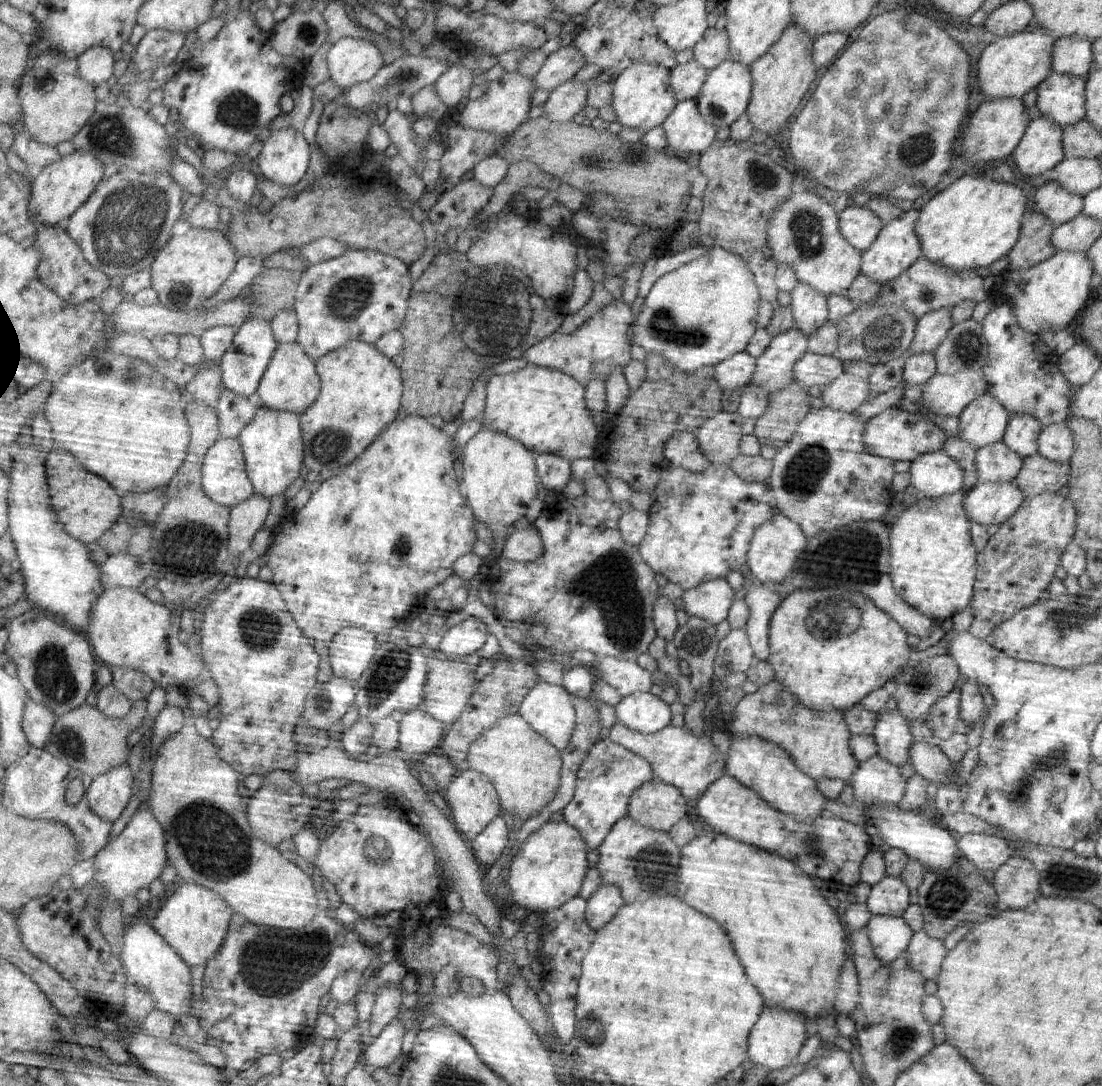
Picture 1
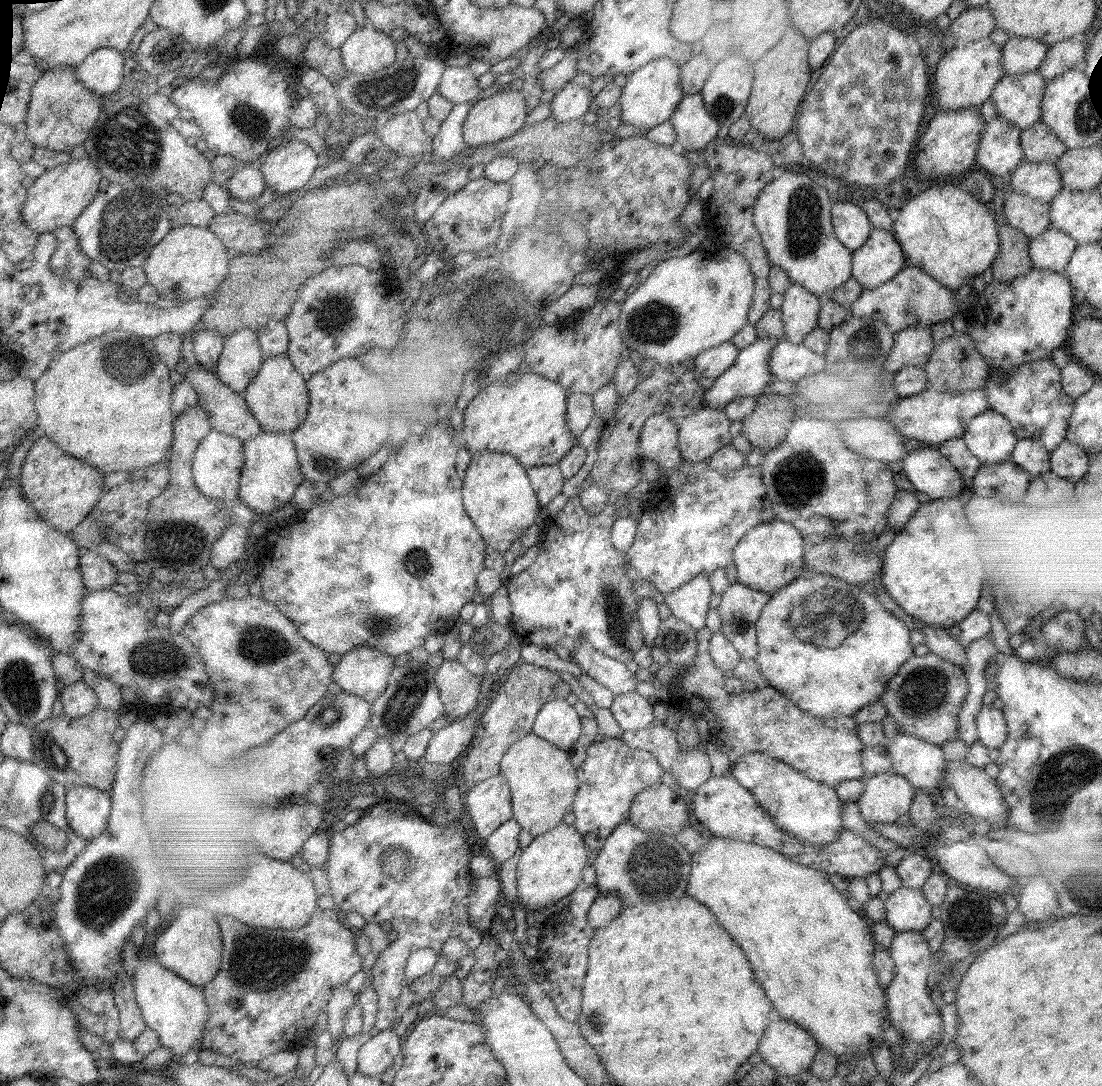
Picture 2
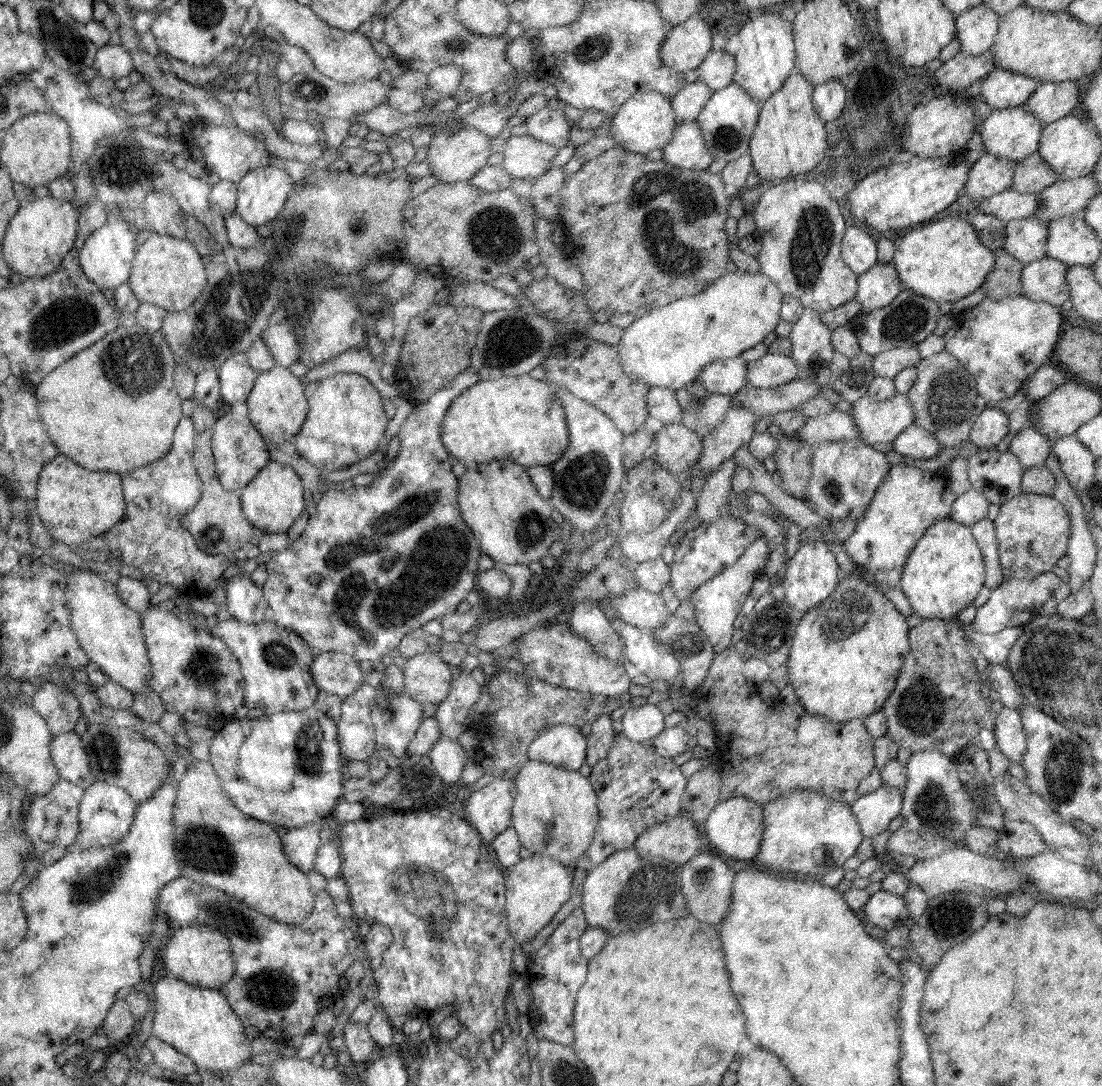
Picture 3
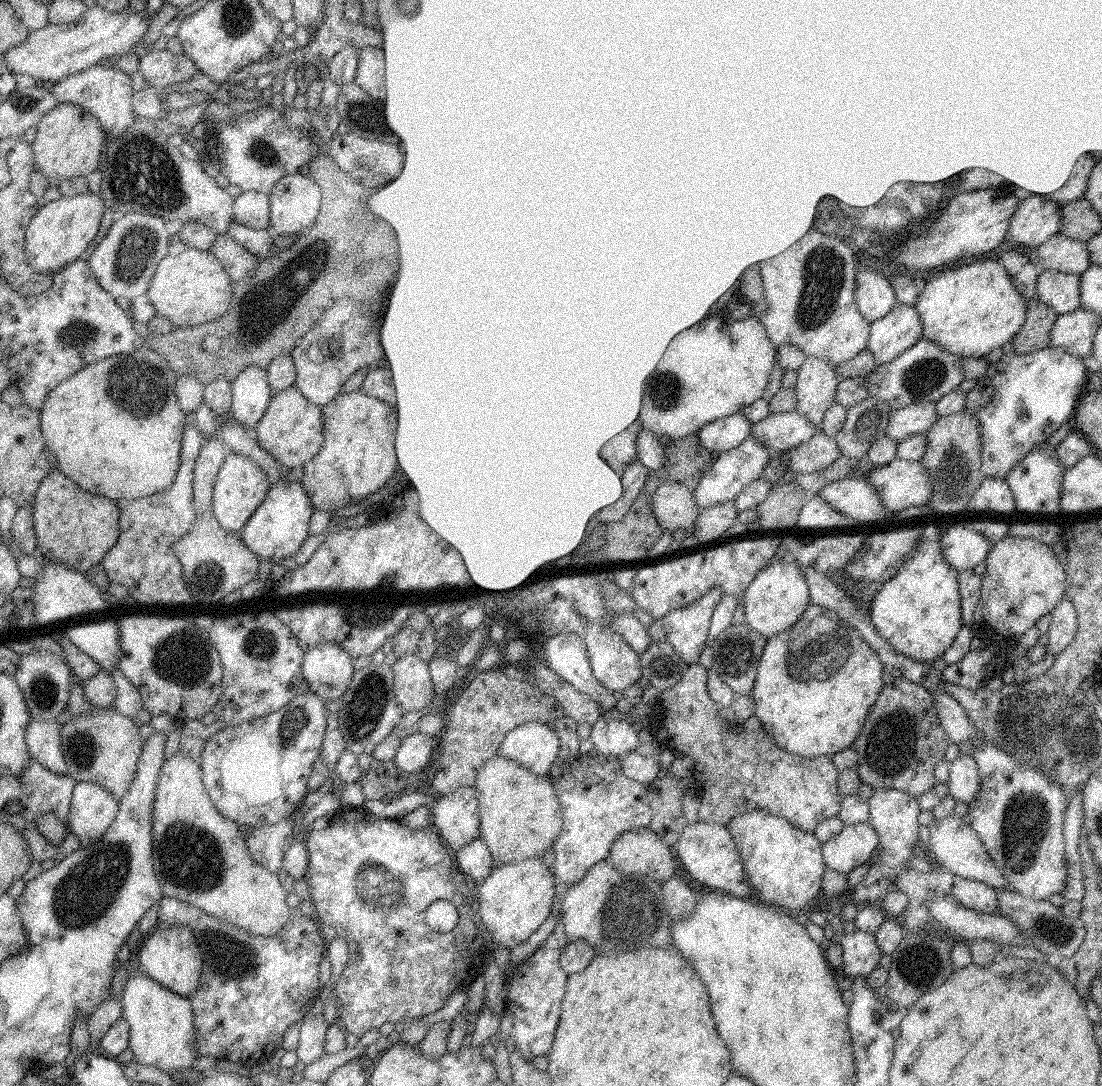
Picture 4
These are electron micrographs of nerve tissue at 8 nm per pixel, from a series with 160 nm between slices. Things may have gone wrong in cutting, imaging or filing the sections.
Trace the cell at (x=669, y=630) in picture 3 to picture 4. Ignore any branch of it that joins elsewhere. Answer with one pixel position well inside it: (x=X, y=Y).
(x=660, y=664)

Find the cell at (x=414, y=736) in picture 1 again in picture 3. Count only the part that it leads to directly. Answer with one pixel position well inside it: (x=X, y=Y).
(x=447, y=758)

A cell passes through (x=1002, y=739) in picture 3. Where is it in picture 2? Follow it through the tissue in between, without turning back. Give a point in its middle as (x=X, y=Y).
(x=991, y=726)

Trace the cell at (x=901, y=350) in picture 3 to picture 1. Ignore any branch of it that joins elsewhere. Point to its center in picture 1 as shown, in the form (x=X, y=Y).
(x=933, y=327)

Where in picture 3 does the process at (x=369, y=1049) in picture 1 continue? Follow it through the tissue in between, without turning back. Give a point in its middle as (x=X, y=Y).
(x=385, y=1078)

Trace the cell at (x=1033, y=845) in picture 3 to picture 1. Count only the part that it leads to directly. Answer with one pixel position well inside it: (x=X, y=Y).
(x=988, y=852)

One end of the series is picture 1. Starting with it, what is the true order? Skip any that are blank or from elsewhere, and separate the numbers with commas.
1, 2, 4, 3

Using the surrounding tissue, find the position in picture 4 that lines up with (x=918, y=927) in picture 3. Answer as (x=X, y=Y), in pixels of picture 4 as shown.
(x=885, y=977)

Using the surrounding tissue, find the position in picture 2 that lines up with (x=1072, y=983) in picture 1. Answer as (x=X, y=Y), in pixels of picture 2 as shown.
(x=1099, y=998)

